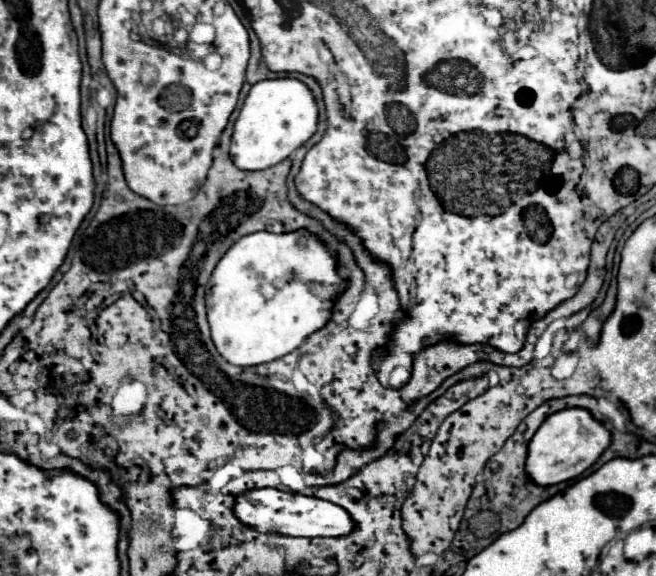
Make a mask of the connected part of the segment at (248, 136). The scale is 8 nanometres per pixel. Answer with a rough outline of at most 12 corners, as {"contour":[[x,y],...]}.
{"contour":[[261,80],[231,138],[239,170],[283,162],[317,132],[313,92]]}

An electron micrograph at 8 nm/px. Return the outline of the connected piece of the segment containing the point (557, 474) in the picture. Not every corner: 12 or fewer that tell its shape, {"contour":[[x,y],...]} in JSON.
{"contour":[[585,408],[555,412],[529,444],[539,486],[577,478],[611,432]]}

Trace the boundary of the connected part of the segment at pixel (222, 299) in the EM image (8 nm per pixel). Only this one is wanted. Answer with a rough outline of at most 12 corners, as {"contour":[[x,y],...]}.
{"contour":[[253,232],[213,270],[235,366],[299,348],[349,280],[319,236]]}

